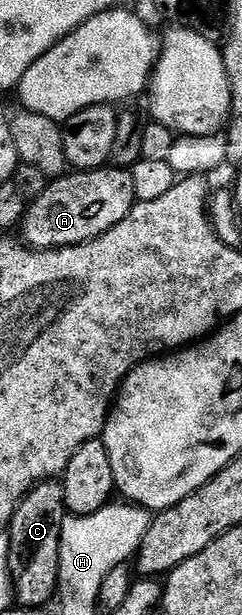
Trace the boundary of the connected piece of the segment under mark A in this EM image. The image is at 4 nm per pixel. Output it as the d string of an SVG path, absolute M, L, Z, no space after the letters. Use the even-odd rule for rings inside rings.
M107 164L98 170L79 170L55 178L39 198L26 207L26 218L20 227L26 245L36 250L53 250L60 246L79 246L104 236L136 204L129 169Z

